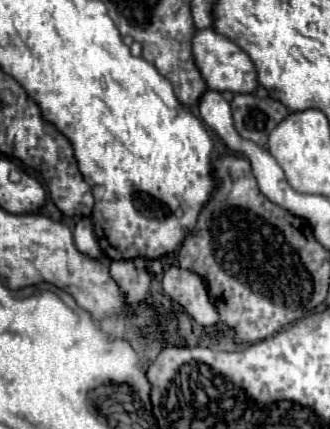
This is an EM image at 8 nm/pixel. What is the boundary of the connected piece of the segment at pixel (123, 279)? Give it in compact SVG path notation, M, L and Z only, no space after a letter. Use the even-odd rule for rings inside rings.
M112 261L110 273L126 293L130 305L138 305L152 285L152 277L146 271L138 271L132 261Z

